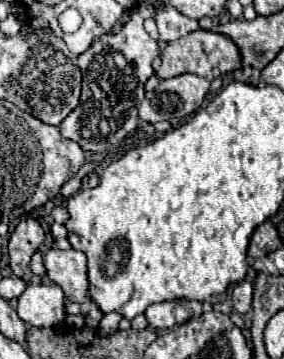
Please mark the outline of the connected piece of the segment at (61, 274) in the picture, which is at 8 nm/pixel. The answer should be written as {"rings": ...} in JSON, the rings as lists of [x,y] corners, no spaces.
{"rings":[[[50,248],[44,252],[44,266],[48,278],[64,290],[64,296],[72,302],[88,302],[88,268],[86,256],[78,250]]]}

